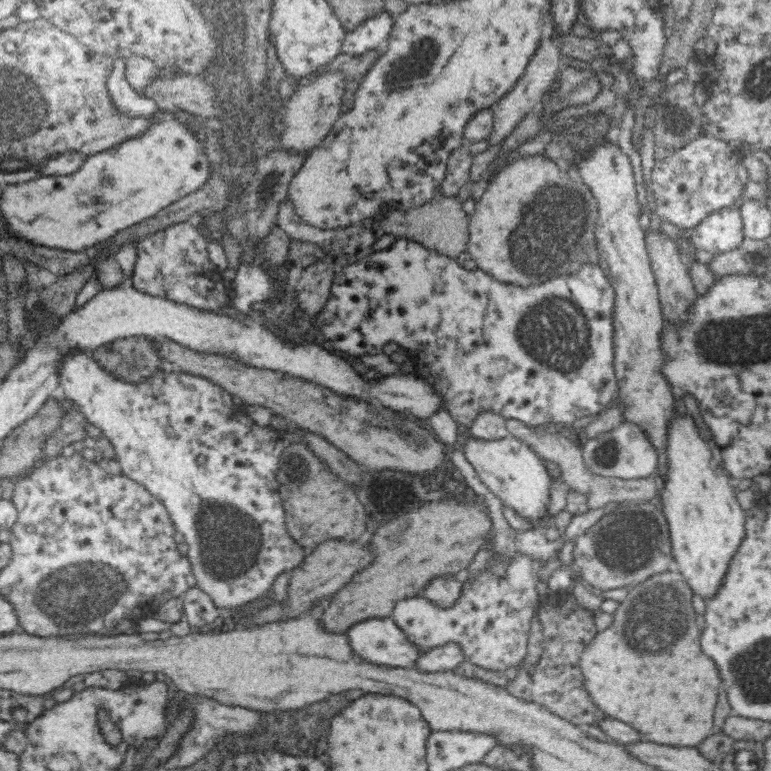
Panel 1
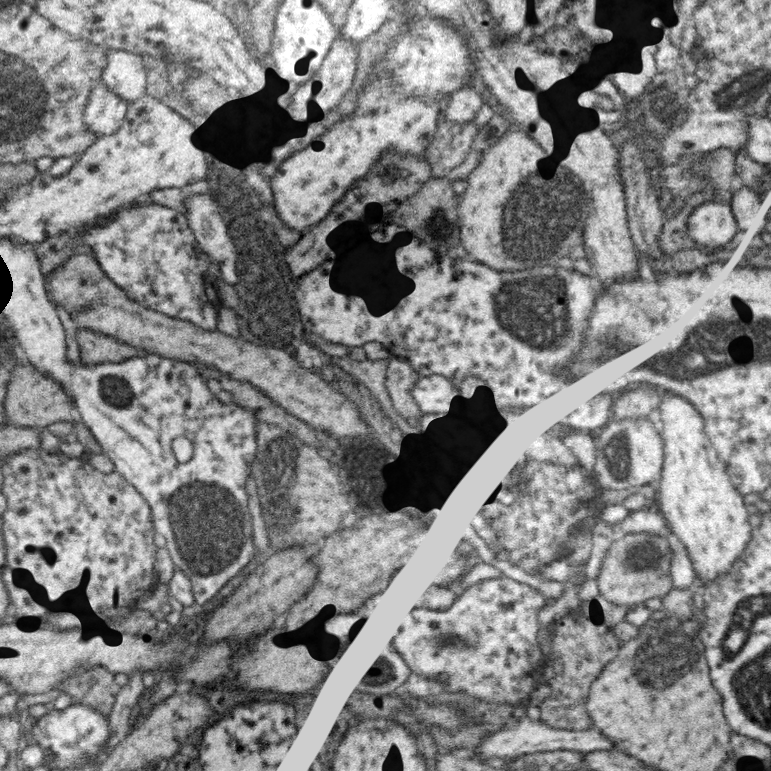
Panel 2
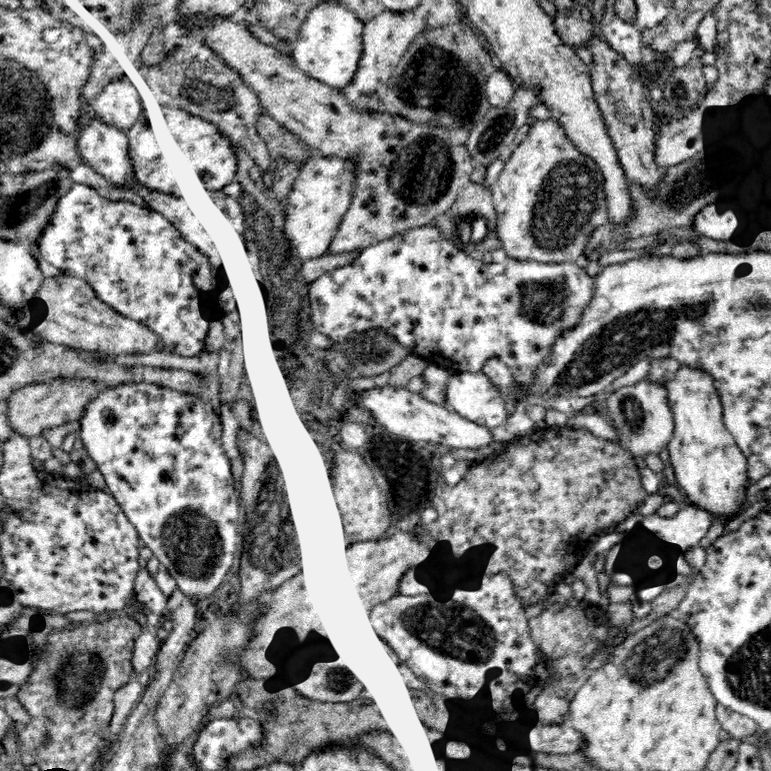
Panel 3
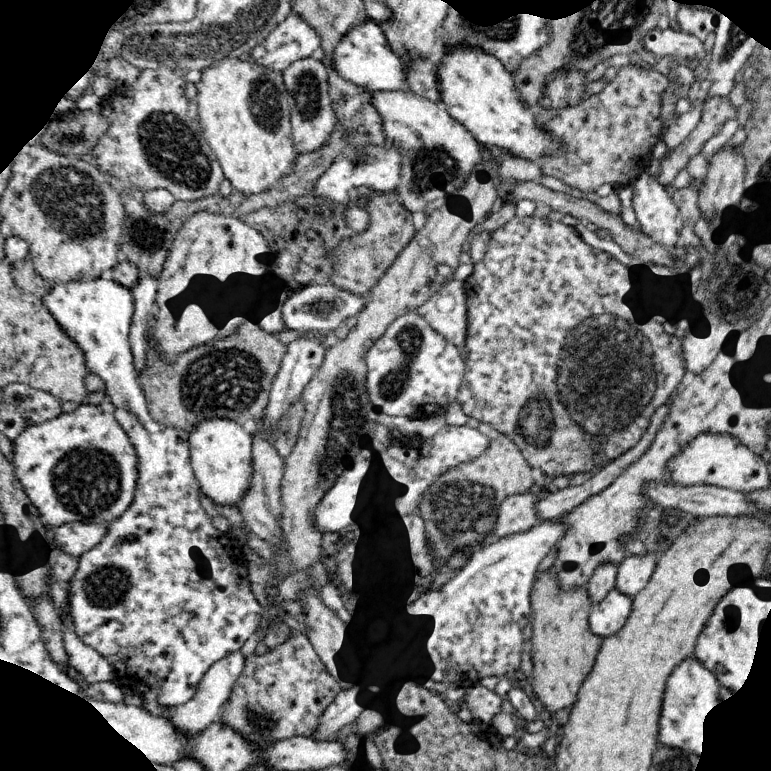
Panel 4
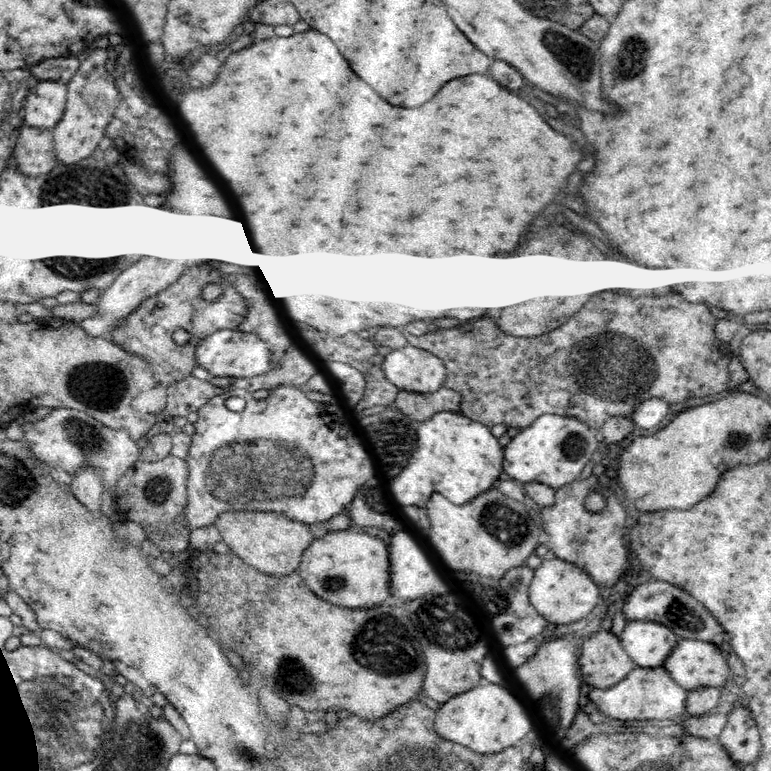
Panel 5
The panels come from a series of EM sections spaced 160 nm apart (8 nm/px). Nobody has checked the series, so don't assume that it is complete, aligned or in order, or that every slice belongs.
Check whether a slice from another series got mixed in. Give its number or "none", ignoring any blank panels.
5

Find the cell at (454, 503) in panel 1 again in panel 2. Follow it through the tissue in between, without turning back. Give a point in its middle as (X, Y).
(358, 562)

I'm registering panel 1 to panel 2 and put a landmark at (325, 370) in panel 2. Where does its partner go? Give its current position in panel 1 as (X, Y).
(339, 382)

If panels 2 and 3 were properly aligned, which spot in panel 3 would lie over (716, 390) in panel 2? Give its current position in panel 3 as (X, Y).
(732, 375)

